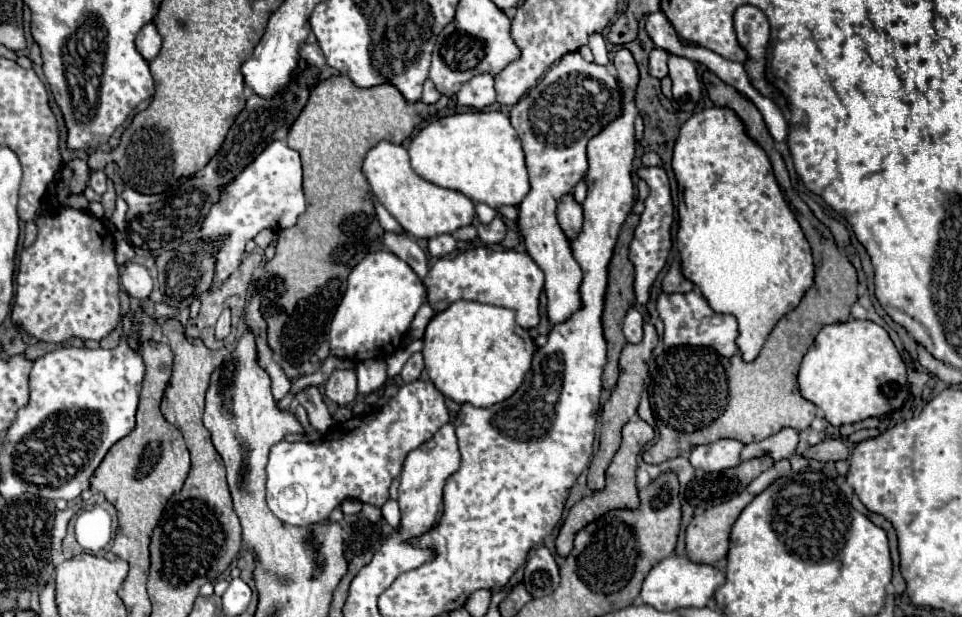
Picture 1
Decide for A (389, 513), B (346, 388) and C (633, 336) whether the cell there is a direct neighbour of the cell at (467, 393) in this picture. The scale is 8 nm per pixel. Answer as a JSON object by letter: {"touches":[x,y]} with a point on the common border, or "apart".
{"A":"apart","B":"apart","C":"apart"}

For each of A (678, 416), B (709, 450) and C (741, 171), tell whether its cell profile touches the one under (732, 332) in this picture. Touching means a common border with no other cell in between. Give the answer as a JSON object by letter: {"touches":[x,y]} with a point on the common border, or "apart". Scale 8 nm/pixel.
{"A":{"touches":[703,346]},"B":"apart","C":{"touches":[722,313]}}

